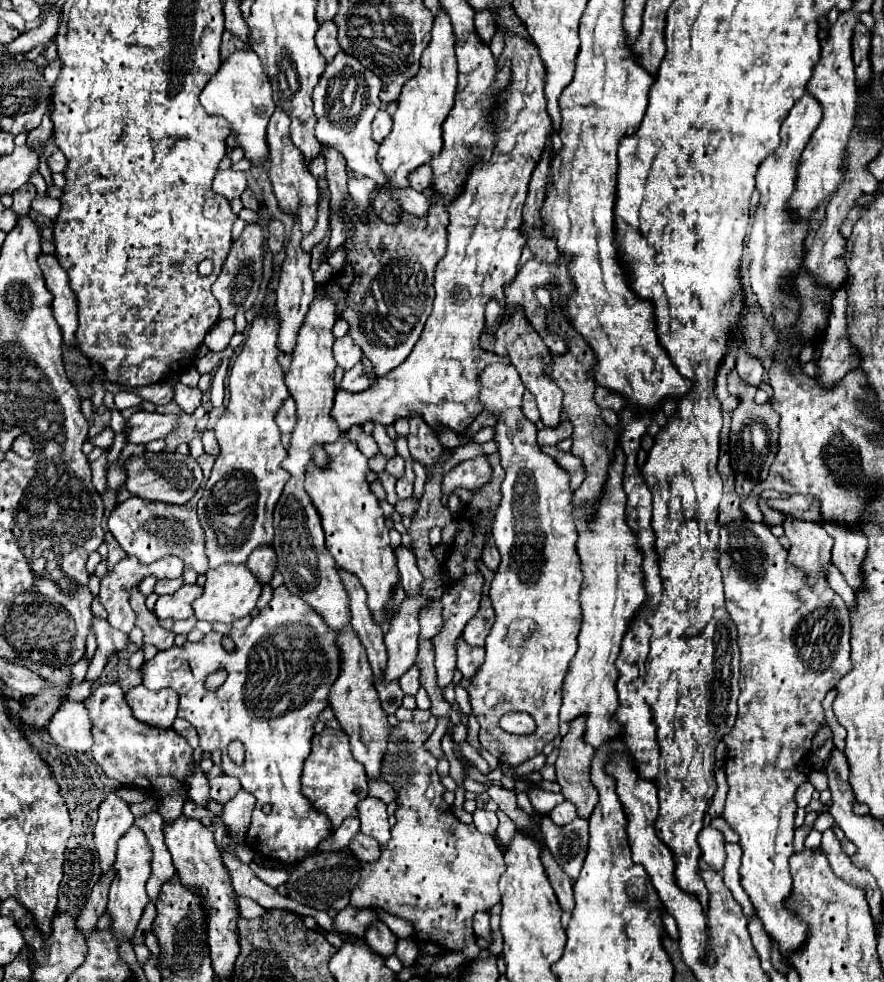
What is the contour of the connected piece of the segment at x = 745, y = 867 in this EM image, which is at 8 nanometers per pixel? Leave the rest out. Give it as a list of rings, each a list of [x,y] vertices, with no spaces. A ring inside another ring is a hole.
[[[734,520],[728,522],[724,526],[720,526],[720,570],[722,570],[722,580],[724,580],[724,592],[726,592],[726,610],[730,614],[730,618],[734,620],[736,628],[738,628],[738,646],[742,652],[742,662],[740,662],[740,698],[738,698],[738,718],[736,724],[732,726],[730,734],[726,734],[722,740],[728,746],[728,756],[726,756],[726,764],[724,764],[724,772],[728,778],[728,798],[726,798],[726,806],[722,812],[722,818],[728,822],[728,826],[738,834],[740,838],[740,846],[744,850],[742,854],[742,866],[740,866],[740,876],[742,876],[742,886],[748,892],[754,908],[756,908],[756,916],[764,922],[764,928],[768,932],[768,936],[772,940],[776,940],[780,944],[780,952],[784,954],[784,958],[788,958],[796,948],[800,948],[800,944],[804,944],[804,936],[806,936],[806,924],[800,922],[792,912],[788,912],[784,908],[784,900],[790,894],[792,888],[792,880],[790,880],[790,872],[788,872],[788,858],[792,856],[792,838],[794,838],[794,812],[796,812],[796,802],[794,802],[794,792],[800,784],[806,782],[806,774],[796,770],[796,764],[808,754],[810,754],[810,740],[816,734],[816,728],[820,724],[826,724],[824,714],[822,714],[822,706],[820,702],[824,700],[826,692],[830,688],[834,688],[838,684],[838,680],[850,672],[852,662],[850,662],[850,612],[846,608],[846,604],[842,602],[840,596],[836,596],[828,582],[816,582],[814,590],[806,590],[806,582],[804,582],[804,572],[800,572],[798,568],[794,568],[788,560],[788,552],[782,548],[782,544],[778,542],[778,538],[770,532],[770,528],[764,522],[750,522],[750,520]]]

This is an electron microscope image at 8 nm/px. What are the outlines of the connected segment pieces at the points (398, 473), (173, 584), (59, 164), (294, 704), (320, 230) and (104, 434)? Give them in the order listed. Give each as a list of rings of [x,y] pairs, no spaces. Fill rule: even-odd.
[[[396,456],[396,458],[388,460],[388,464],[386,464],[386,472],[390,472],[396,478],[404,476],[404,468],[406,468],[406,460],[402,456]]]
[[[174,578],[174,580],[158,580],[154,592],[158,592],[158,594],[174,594],[182,584],[184,584],[182,578]]]
[[[56,150],[56,152],[48,158],[48,166],[50,166],[52,172],[64,172],[66,166],[68,166],[68,160],[66,160],[66,156],[64,156],[60,150]]]
[[[284,584],[274,590],[272,600],[252,622],[238,634],[238,630],[230,630],[228,634],[236,650],[230,654],[222,648],[222,634],[208,632],[198,642],[186,642],[184,646],[172,646],[168,650],[158,652],[152,660],[146,660],[140,666],[142,672],[142,686],[148,690],[162,690],[172,688],[180,694],[178,716],[188,720],[200,738],[200,748],[204,752],[222,752],[222,770],[228,776],[236,776],[242,788],[250,790],[256,796],[256,808],[252,812],[252,824],[246,832],[246,842],[258,854],[270,860],[282,862],[300,862],[304,856],[316,850],[316,846],[330,834],[328,818],[322,816],[312,808],[312,802],[304,798],[300,792],[300,774],[302,764],[310,754],[312,738],[314,738],[314,724],[320,712],[328,706],[328,694],[336,678],[340,676],[340,646],[336,638],[340,632],[332,630],[326,620],[302,598],[294,596]],[[224,668],[228,672],[226,682],[218,690],[208,690],[204,680],[210,672]],[[230,740],[240,740],[246,746],[246,760],[242,766],[236,766],[228,754],[226,746]],[[270,804],[272,812],[264,814],[262,806]]]
[[[318,198],[318,222],[316,222],[314,230],[304,236],[302,248],[306,252],[312,252],[312,248],[328,236],[328,232],[330,232],[330,206],[328,206],[328,200]]]
[[[107,428],[96,436],[92,438],[89,437],[88,440],[94,444],[94,447],[104,447],[108,449],[112,446],[114,437],[115,435],[112,429]]]

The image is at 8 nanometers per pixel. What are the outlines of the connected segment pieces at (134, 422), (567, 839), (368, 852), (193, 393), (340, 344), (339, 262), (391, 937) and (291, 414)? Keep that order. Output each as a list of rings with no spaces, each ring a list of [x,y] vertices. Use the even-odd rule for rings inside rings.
[[[138,410],[126,420],[128,442],[148,444],[152,440],[166,438],[176,428],[178,418],[180,414],[160,414],[160,412]]]
[[[576,818],[566,826],[558,826],[552,822],[548,830],[544,822],[542,834],[554,860],[568,876],[572,876],[572,880],[576,880],[588,854],[588,820]]]
[[[356,834],[354,840],[348,844],[348,850],[354,852],[354,856],[362,862],[374,862],[380,856],[380,844],[364,834]]]
[[[172,378],[170,380],[172,388],[174,388],[174,402],[186,412],[186,414],[192,414],[198,406],[200,406],[200,400],[202,400],[202,390],[200,388],[190,388],[186,384],[182,384],[178,378]]]
[[[344,336],[334,342],[334,358],[342,370],[350,370],[360,362],[362,350],[356,346],[352,336]]]
[[[340,246],[340,248],[338,248],[338,250],[328,258],[328,264],[332,266],[332,270],[334,270],[336,276],[342,274],[342,270],[344,270],[344,260],[346,260],[346,252],[344,252],[342,246]]]
[[[376,922],[376,924],[370,924],[368,932],[364,934],[366,936],[366,944],[382,954],[382,956],[392,956],[396,952],[396,944],[398,944],[398,936],[384,924],[384,922]]]
[[[288,398],[284,402],[284,408],[280,408],[280,412],[276,414],[276,424],[278,424],[282,434],[292,434],[296,420],[298,420],[296,418],[296,402],[292,398]]]

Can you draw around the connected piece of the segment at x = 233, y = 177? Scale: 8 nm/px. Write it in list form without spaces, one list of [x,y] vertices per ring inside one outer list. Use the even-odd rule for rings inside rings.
[[[232,168],[216,172],[214,182],[212,182],[212,190],[228,200],[240,198],[242,192],[246,190],[246,174],[244,172],[234,172]]]

